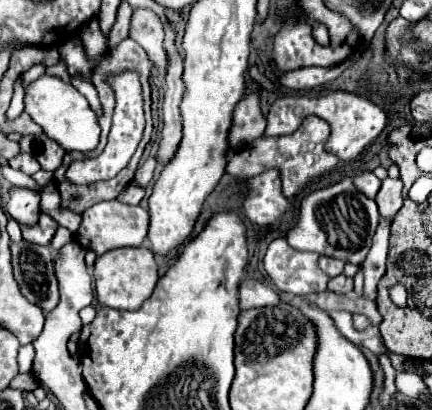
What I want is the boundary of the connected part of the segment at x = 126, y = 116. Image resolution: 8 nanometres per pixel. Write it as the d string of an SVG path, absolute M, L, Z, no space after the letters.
M121 71L117 75L107 75L105 83L113 89L115 93L115 113L113 113L113 125L109 131L109 141L103 149L101 155L93 159L83 159L83 161L73 161L67 167L67 181L73 185L93 185L99 181L109 181L113 179L133 157L145 129L145 117L143 117L143 89L139 81L139 74L135 71Z

